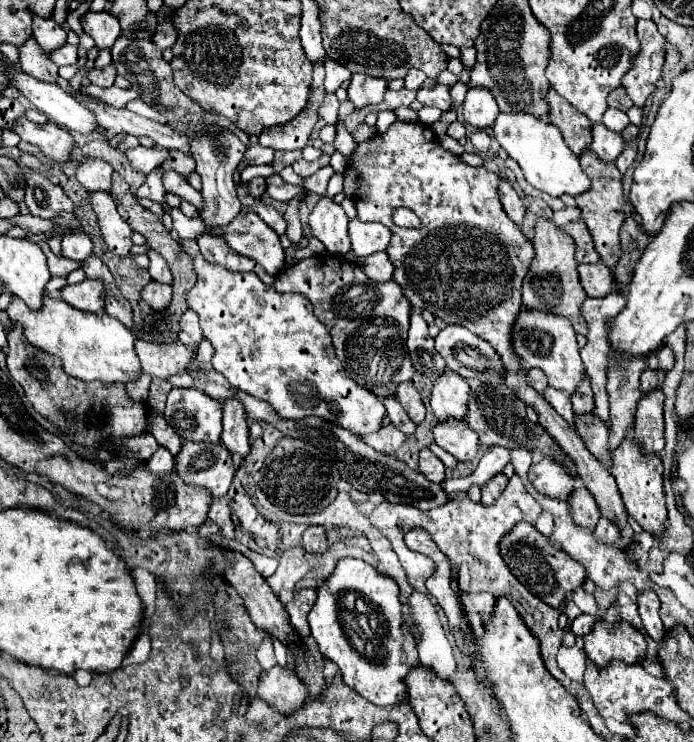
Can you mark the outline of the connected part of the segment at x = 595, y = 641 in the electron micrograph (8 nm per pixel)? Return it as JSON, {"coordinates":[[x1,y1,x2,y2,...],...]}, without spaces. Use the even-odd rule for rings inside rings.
{"coordinates":[[597,620,593,630,583,640,587,658,599,668,607,668,613,660,635,664,647,656,645,636,629,622,607,624]]}

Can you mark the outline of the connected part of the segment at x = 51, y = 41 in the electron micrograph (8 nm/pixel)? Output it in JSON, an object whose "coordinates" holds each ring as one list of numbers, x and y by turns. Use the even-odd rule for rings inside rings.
{"coordinates":[[33,18,33,38,45,52,67,44,67,32,53,18]]}

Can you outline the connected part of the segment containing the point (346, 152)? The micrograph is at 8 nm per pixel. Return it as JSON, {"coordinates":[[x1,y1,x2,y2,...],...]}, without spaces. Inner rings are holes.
{"coordinates":[[337,124,337,138,335,138,335,142,333,142,333,146,335,146,335,150,339,150,343,156,351,156,353,154,353,150,355,150,355,146,357,146,357,142,353,140,353,136,345,130,345,126,343,124]]}

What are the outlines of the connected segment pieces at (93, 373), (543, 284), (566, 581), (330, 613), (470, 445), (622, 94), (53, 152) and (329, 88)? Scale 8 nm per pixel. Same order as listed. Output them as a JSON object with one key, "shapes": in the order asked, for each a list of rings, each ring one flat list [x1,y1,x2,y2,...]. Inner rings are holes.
{"shapes":[[[13,296,13,302,7,306,7,314,11,320,23,326,25,336,31,344,53,356,59,356,63,360,65,372,73,378,79,378,83,382,97,380,101,384,127,384,141,378,141,364,133,348,133,332,105,312,93,314,75,310,67,302,47,296,41,312,33,312,21,300,17,300,17,296]],[[539,220,533,236,535,258,529,274,523,280,523,304,529,310,551,312,557,316,565,316,577,334,587,334,585,318,581,316,581,306,585,300,585,290,579,284,578,263,575,260,575,244,569,234,557,228,549,220]],[[527,522,517,524,517,528,513,528,509,536,505,536,505,540,501,542,501,556,505,558,509,570,519,576,519,582,523,582,533,595,553,608,559,608,571,592,583,586,587,578,585,568,581,568,581,564,573,562,569,554,555,548,541,532,537,532]],[[343,558,337,562,333,574,325,582,327,586,319,588,317,602,313,610,309,612,309,626,311,634,319,644,319,650,325,658,333,660,347,686,357,690,365,700,369,700,375,706,387,708,387,706,401,706,407,702,407,684,405,676,411,672,411,668,419,666,417,656,417,642,411,626,403,618,403,604,399,600,399,586,395,580,387,578,385,574,375,572,373,566,369,566,363,560,357,558],[355,602,369,602,369,626,375,632,375,658,365,658,361,652,353,648,353,642,349,634,343,628,341,622,341,610,349,610,347,604,353,604,351,610,355,610]],[[437,424,435,442,459,462,471,462,479,450,479,436,467,424]],[[619,86,619,88,615,88,615,90,609,92,607,104,609,104,611,108,619,108,619,110,623,110,623,112,627,112,627,110,633,106,633,102,631,102,631,98,627,96,627,92,625,92,623,86]],[[19,120,13,130,19,134,21,140,29,142,29,144,35,144,41,154,45,158,49,158,51,164,65,164,71,160,71,154,73,154,73,148,75,148,75,140,73,136,59,128,57,124,53,122,45,122,45,124,35,124,31,120]],[[327,60,327,62,325,62,325,70,327,70,327,76,325,76,325,92,327,92,327,94,337,92,337,88,339,88,345,80,351,78,351,72,349,72,345,66,341,66,341,64,333,62,333,60]]]}

